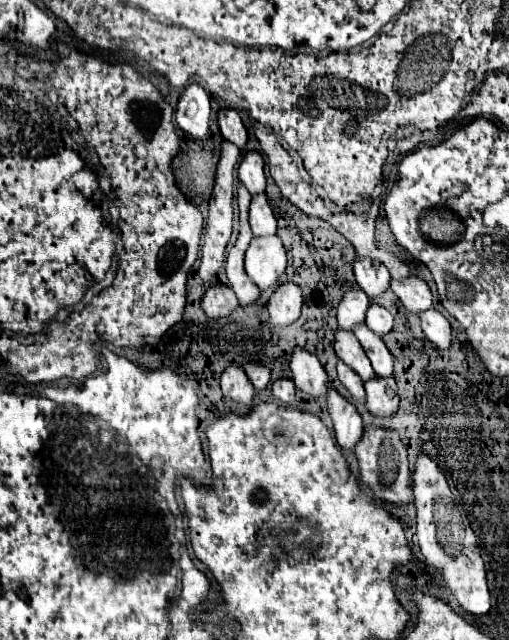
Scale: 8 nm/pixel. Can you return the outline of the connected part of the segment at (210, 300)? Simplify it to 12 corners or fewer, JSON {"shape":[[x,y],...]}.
{"shape":[[226,285],[210,287],[202,309],[210,319],[230,317],[238,299]]}

